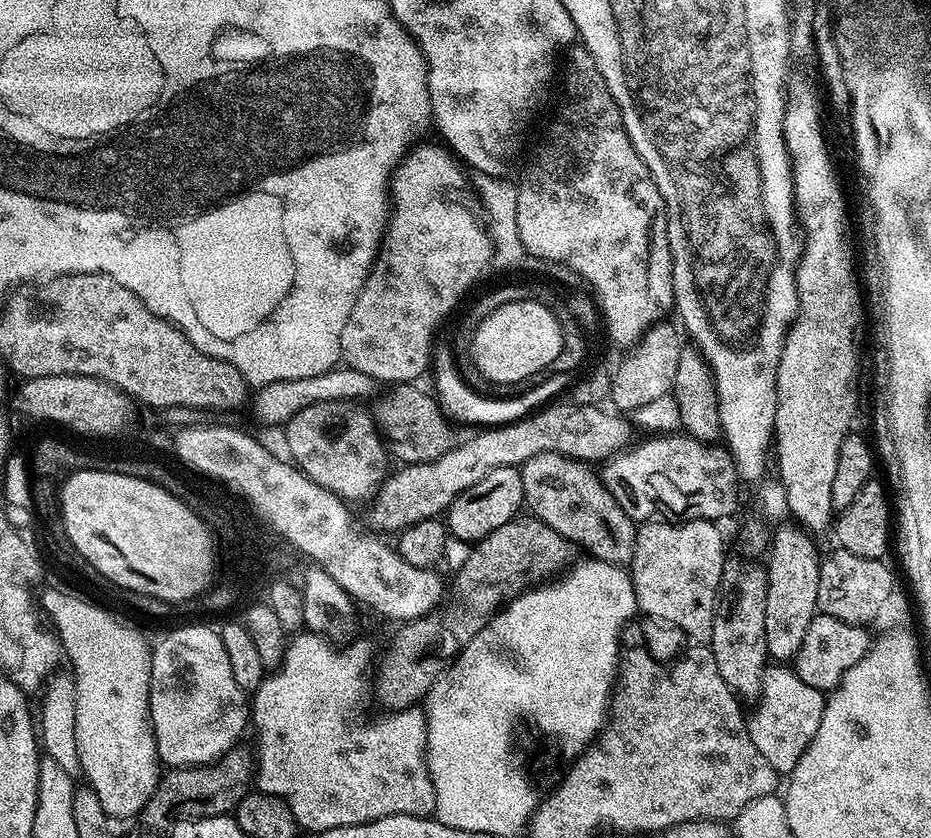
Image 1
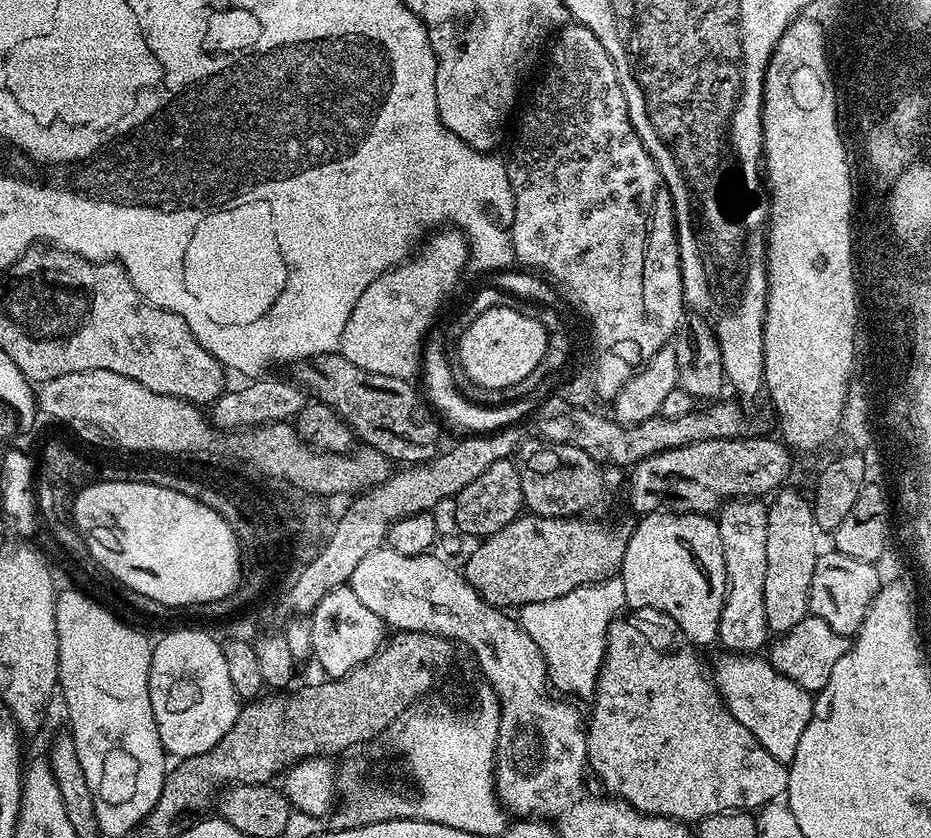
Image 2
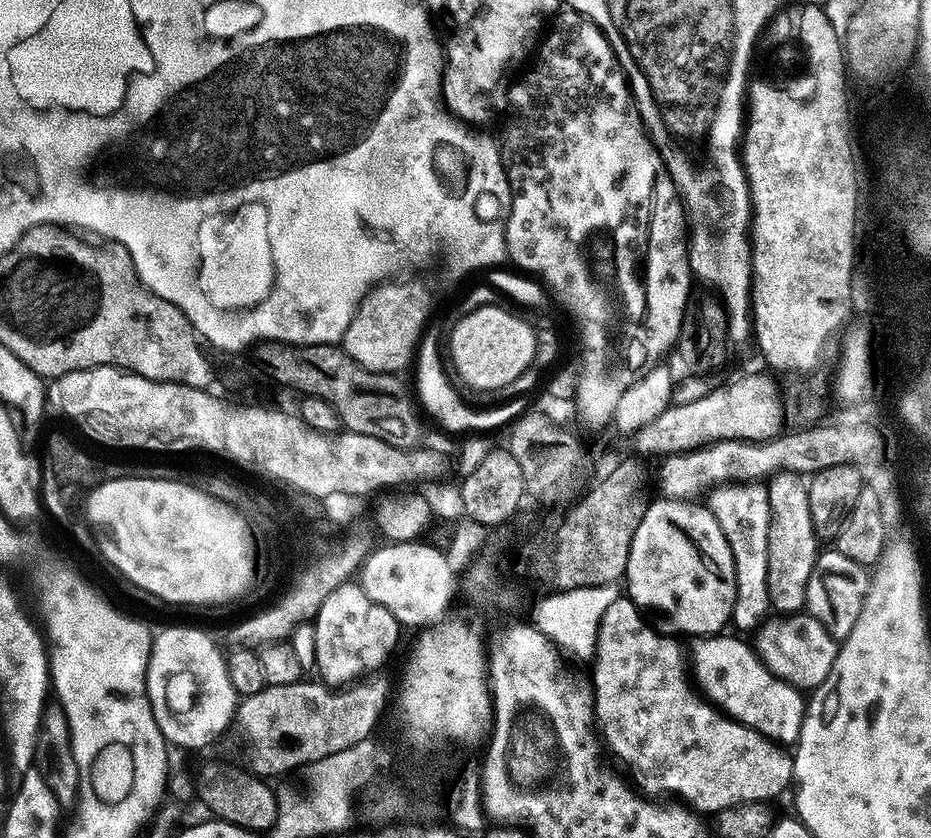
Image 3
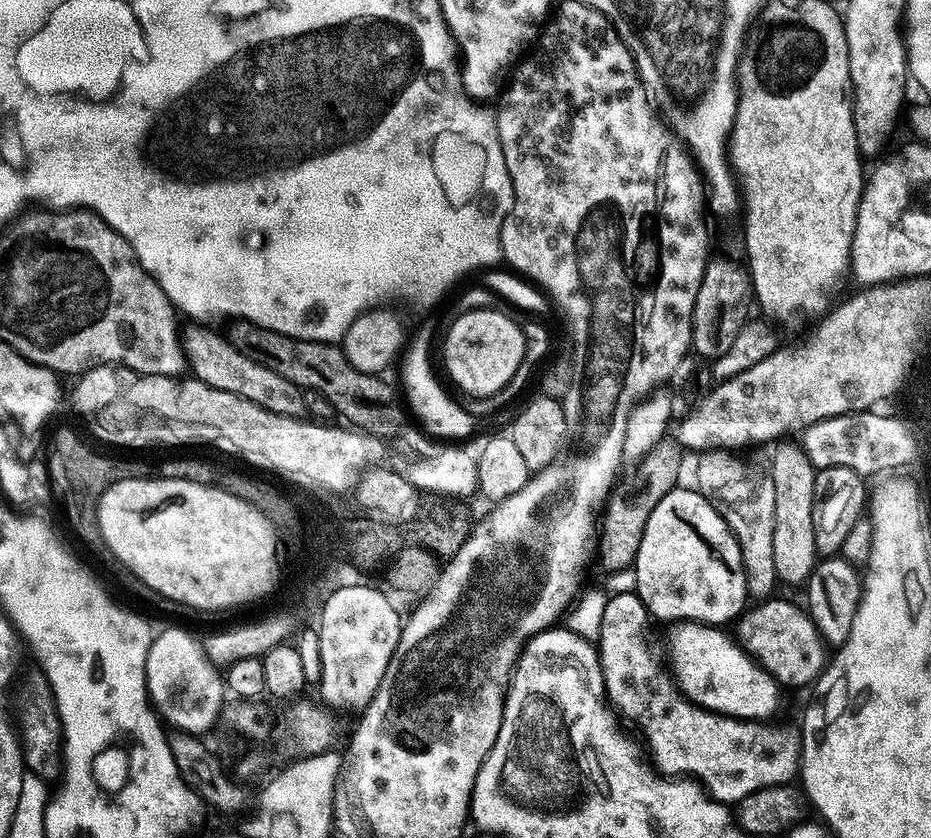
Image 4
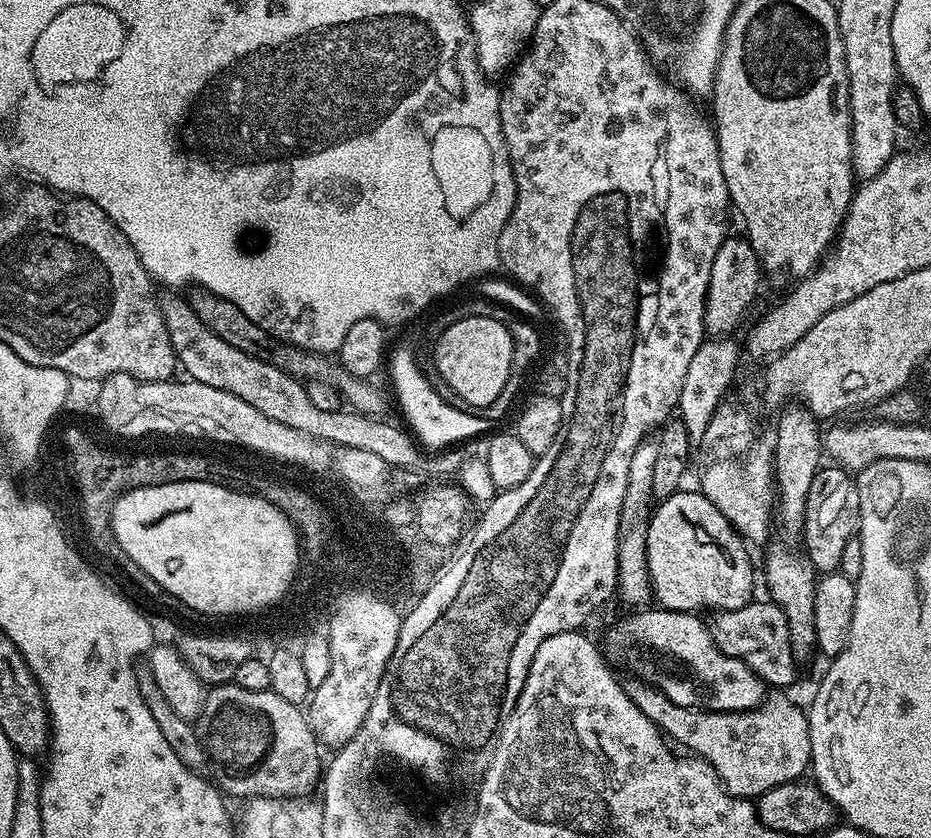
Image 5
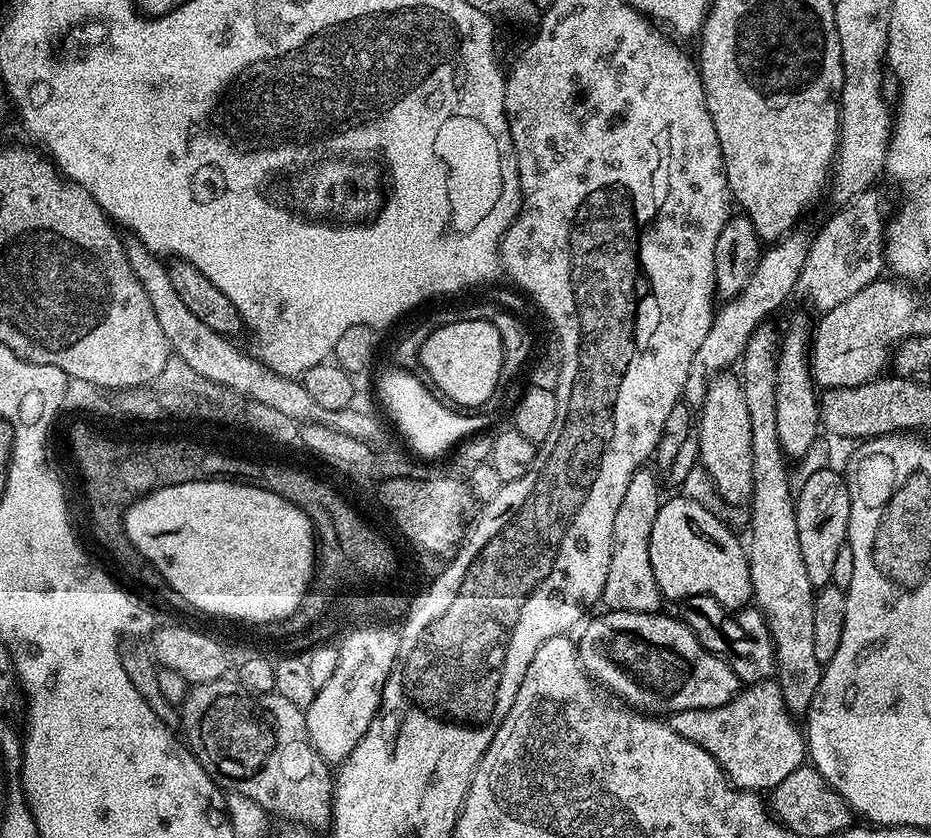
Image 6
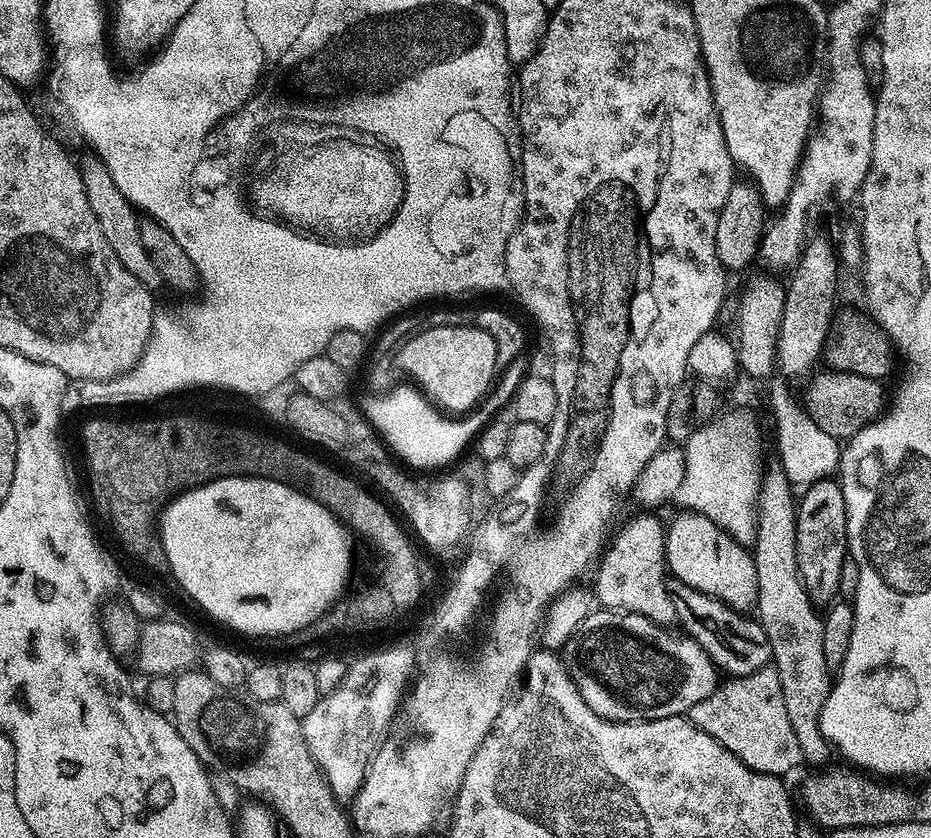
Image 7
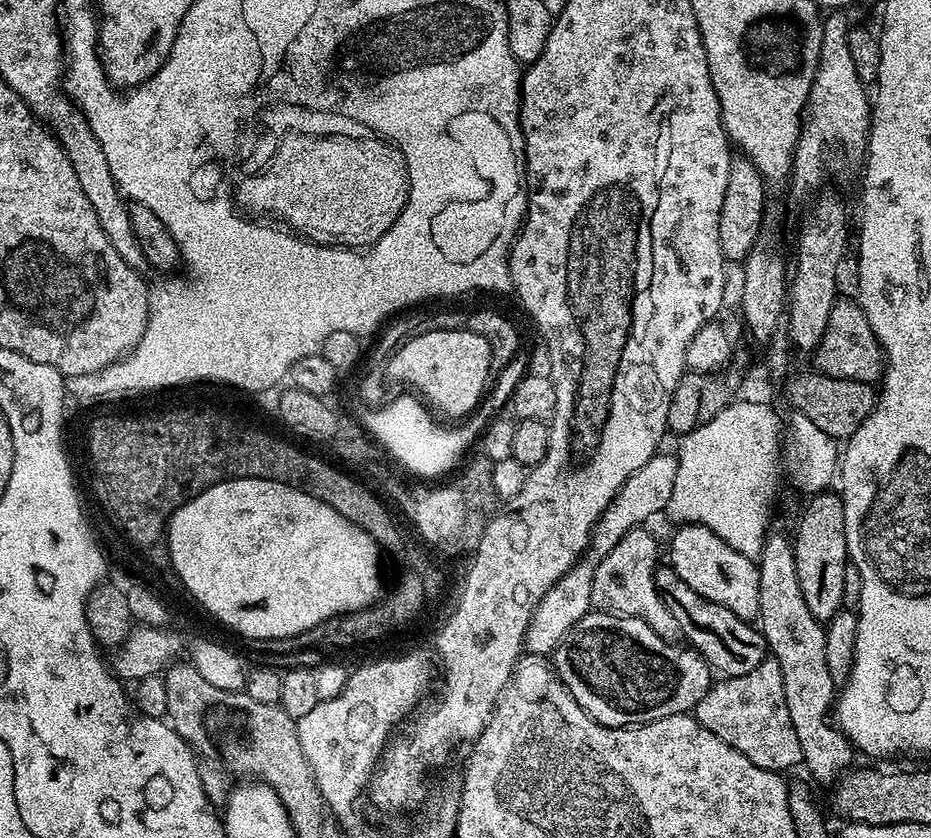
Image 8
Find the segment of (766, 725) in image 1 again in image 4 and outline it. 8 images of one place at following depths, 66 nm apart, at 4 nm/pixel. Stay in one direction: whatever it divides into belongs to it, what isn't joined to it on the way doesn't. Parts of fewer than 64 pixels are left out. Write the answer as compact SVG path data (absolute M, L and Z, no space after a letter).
M676 622L668 632L670 675L681 696L709 712L741 720L767 721L780 704L781 685L760 667L731 635L719 627L695 622Z

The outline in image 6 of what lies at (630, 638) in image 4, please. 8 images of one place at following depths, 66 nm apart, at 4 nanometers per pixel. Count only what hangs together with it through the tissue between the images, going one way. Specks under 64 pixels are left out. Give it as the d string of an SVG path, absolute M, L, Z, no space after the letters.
M775 679L759 680L757 684L747 685L736 693L729 704L717 708L699 708L685 712L673 712L670 716L672 729L682 738L702 746L720 764L720 769L725 772L729 780L738 788L749 790L771 790L786 778L795 768L801 767L806 760L806 736L795 724L793 713L788 711L786 702L782 698L782 690Z

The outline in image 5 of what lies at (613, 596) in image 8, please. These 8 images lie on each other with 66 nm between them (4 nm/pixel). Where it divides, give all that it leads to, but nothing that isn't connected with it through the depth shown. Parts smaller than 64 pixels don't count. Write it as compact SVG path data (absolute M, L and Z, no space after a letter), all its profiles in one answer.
M645 438L634 450L630 458L630 474L626 494L622 498L620 511L620 541L618 550L618 574L616 575L616 592L632 606L644 606L653 599L652 583L648 573L648 559L646 558L646 538L648 537L648 521L652 519L654 511L654 497L652 482L654 480L654 457L658 454L655 439Z

